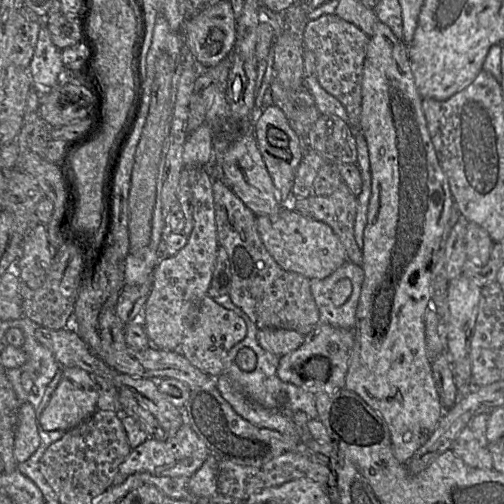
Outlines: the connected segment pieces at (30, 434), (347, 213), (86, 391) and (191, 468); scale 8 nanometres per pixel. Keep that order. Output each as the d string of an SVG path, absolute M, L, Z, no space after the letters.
M29 402L20 403L14 438L14 459L26 461L39 447L40 436L36 424L36 409Z
M344 182L329 196L312 194L306 198L292 199L289 205L303 216L329 225L343 244L348 260L362 266L363 253L354 237L357 196Z
M62 367L62 378L42 411L40 425L45 431L68 431L97 411L98 390L94 378L79 367Z
M184 423L176 434L165 441L149 437L144 443L132 449L121 463L114 478L114 485L123 483L128 476L147 472L155 476L192 477L204 464L210 451L188 423Z

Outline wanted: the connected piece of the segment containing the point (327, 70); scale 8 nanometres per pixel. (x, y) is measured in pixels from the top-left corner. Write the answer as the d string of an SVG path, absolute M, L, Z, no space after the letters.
M336 14L309 20L303 34L304 46L316 59L316 76L321 86L346 109L349 125L359 130L362 103L363 67L370 37Z

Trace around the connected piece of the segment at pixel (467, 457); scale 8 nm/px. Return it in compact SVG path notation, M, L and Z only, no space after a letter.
M468 425L459 432L450 449L469 466L493 469L490 451L480 444Z

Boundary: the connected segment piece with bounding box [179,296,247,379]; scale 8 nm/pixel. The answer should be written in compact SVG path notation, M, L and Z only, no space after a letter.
M206 296L195 323L185 333L179 351L193 366L216 379L223 373L227 353L245 338L246 333L246 323L240 316Z

